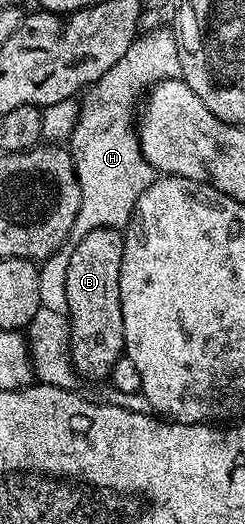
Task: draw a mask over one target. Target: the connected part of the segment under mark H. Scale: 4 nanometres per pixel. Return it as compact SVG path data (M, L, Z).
M171 29L168 30L152 30L149 34L141 33L130 44L130 48L126 48L126 56L122 56L122 60L118 60L118 64L114 64L114 68L110 68L110 72L106 72L97 80L97 82L90 87L90 89L83 95L82 101L79 103L79 114L77 116L77 124L73 128L70 135L70 153L72 156L72 163L76 169L78 176L78 184L80 185L80 197L85 203L92 205L92 222L98 226L110 226L113 228L124 228L130 219L136 207L138 196L142 196L142 192L146 192L146 188L154 180L154 171L152 165L144 158L144 154L140 151L140 135L138 133L137 123L134 121L134 114L132 118L132 105L136 101L139 103L145 97L146 91L155 86L158 82L165 82L168 78L180 78L180 61L178 60L178 48L176 47L176 35Z

